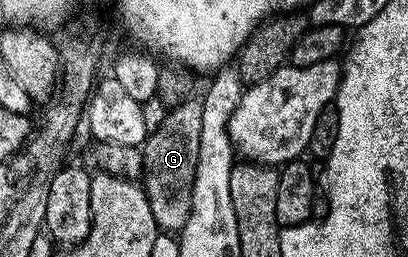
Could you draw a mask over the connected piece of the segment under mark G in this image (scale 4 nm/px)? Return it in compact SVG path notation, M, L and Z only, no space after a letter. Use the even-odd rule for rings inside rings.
M189 98L185 102L181 102L176 108L170 109L166 113L164 121L156 129L149 132L141 148L145 181L147 180L145 191L149 198L149 206L153 210L153 218L157 222L157 226L167 234L179 234L189 218L190 202L193 201L194 175L197 174L201 116L202 106L198 99Z

